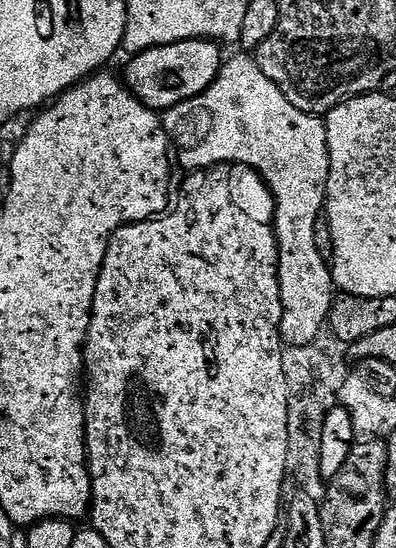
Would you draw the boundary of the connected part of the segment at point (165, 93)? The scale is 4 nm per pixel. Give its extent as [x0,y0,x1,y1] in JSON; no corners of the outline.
[126,39,222,111]

